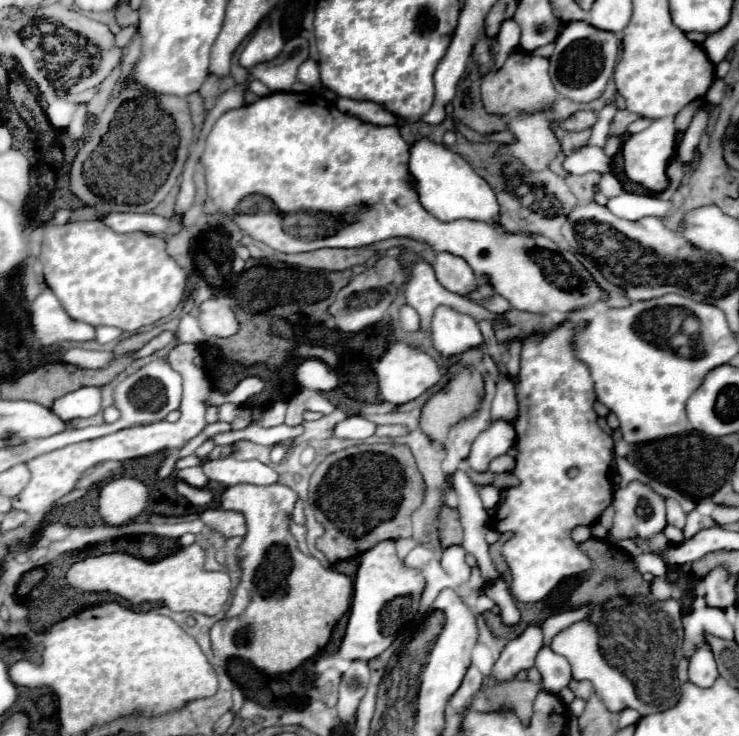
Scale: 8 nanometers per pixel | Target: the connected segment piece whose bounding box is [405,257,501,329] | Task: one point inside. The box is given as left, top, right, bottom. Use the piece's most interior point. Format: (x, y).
(423, 292)

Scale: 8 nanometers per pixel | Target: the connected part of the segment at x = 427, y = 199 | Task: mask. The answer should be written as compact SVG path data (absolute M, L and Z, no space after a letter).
M421 139L411 147L409 171L417 179L417 193L421 205L433 213L439 221L455 221L455 219L471 219L483 221L493 227L499 227L501 207L489 183L475 173L475 169L457 153L447 149L445 145L433 143L431 139Z

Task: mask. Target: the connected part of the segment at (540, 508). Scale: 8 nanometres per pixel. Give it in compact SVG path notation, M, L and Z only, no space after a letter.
M571 321L551 331L537 343L535 337L525 341L521 351L521 371L515 379L519 417L515 421L517 431L517 449L519 455L513 473L519 477L519 487L509 487L505 491L505 501L497 511L495 529L513 531L513 537L503 545L501 555L505 557L511 569L511 593L521 603L535 603L549 595L559 581L565 577L579 575L591 567L589 557L579 551L577 543L571 541L571 531L577 525L591 525L599 515L611 505L613 485L609 479L609 467L613 461L613 439L603 433L593 411L595 391L589 369L573 355L571 347L571 327L581 325L583 321Z

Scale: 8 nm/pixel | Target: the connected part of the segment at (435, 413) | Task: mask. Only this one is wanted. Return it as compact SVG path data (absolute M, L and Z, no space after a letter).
M465 367L463 373L459 373L453 381L449 381L449 385L445 389L441 389L435 397L431 397L425 403L425 407L421 411L421 429L425 431L425 435L431 441L443 445L445 439L447 439L449 427L453 427L455 423L471 417L477 411L477 407L481 405L483 395L485 395L485 387L483 387L481 373L475 367Z

